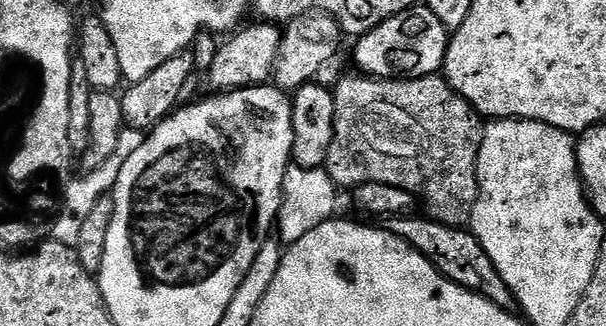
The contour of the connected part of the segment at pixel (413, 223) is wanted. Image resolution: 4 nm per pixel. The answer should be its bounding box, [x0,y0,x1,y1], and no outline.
[384,214,515,310]

